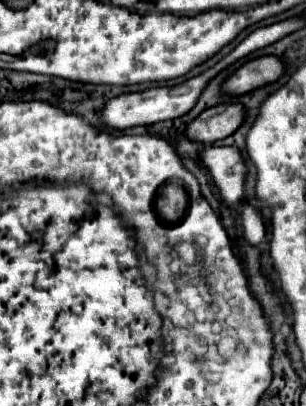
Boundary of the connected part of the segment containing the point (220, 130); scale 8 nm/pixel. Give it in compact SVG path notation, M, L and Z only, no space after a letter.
M218 104L214 108L204 110L196 120L192 120L184 134L190 142L196 144L214 144L230 136L244 118L244 110L240 104Z

